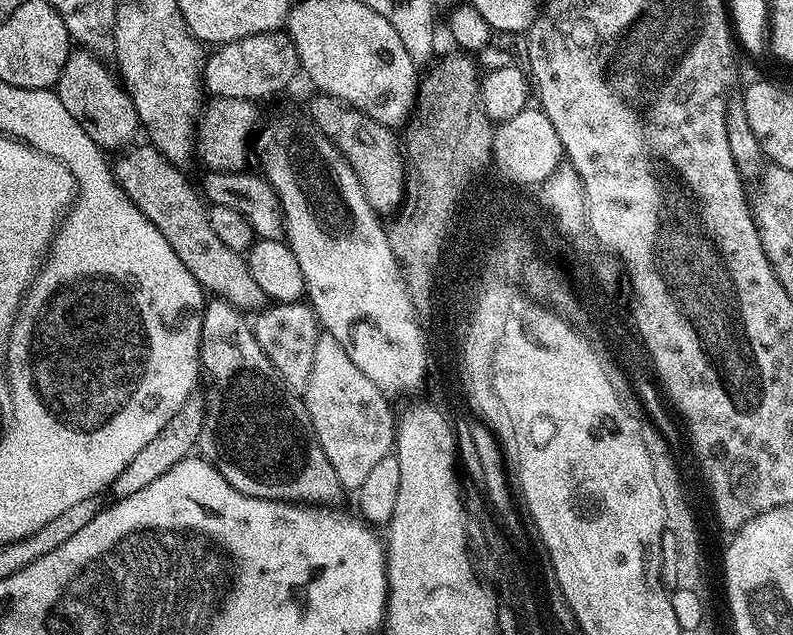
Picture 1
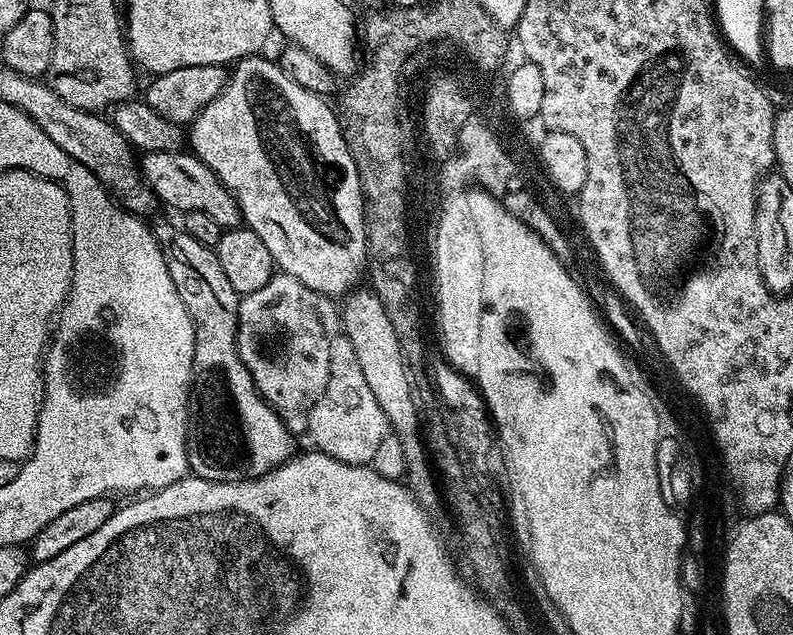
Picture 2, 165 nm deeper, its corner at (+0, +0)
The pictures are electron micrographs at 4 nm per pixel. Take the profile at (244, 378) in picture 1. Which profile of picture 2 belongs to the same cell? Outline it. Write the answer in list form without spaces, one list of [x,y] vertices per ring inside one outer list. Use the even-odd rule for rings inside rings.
[[[168,224],[155,225],[154,231],[164,255],[166,270],[170,270],[170,282],[174,282],[178,298],[182,298],[182,306],[186,306],[194,326],[194,362],[190,389],[194,407],[188,417],[188,467],[191,475],[218,482],[258,478],[292,459],[297,451],[297,437],[261,396],[236,349],[236,327],[242,297],[234,290],[234,286],[230,286],[222,270],[222,262],[218,262],[216,257],[215,248],[202,246],[202,242],[190,238],[190,234],[177,229],[175,232]]]

